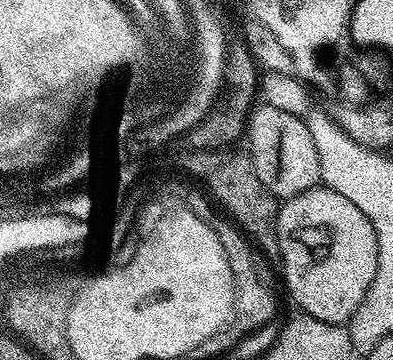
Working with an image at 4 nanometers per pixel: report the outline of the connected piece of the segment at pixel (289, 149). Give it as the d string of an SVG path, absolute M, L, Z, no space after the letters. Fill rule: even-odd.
M266 105L256 106L249 116L245 135L248 140L251 138L250 166L254 167L265 191L270 192L275 199L279 201L292 199L320 182L317 145L313 145L313 137L309 133L309 129L303 124L300 116L287 113L285 109L277 109Z

